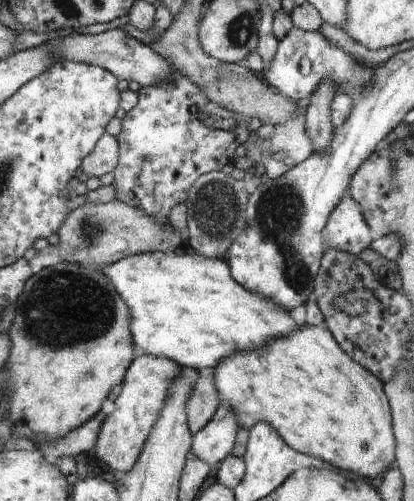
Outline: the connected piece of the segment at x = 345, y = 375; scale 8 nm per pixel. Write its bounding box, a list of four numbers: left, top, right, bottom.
[210,324,396,479]

